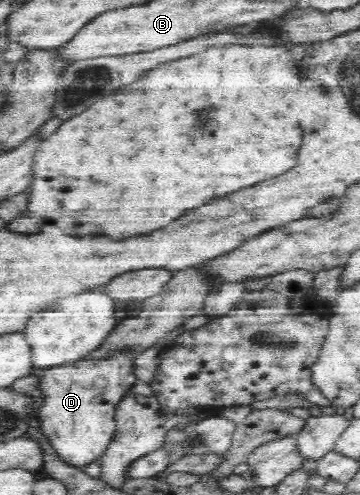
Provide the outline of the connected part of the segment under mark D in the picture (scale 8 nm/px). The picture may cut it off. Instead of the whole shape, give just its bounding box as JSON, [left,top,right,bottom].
[33,354,135,471]

